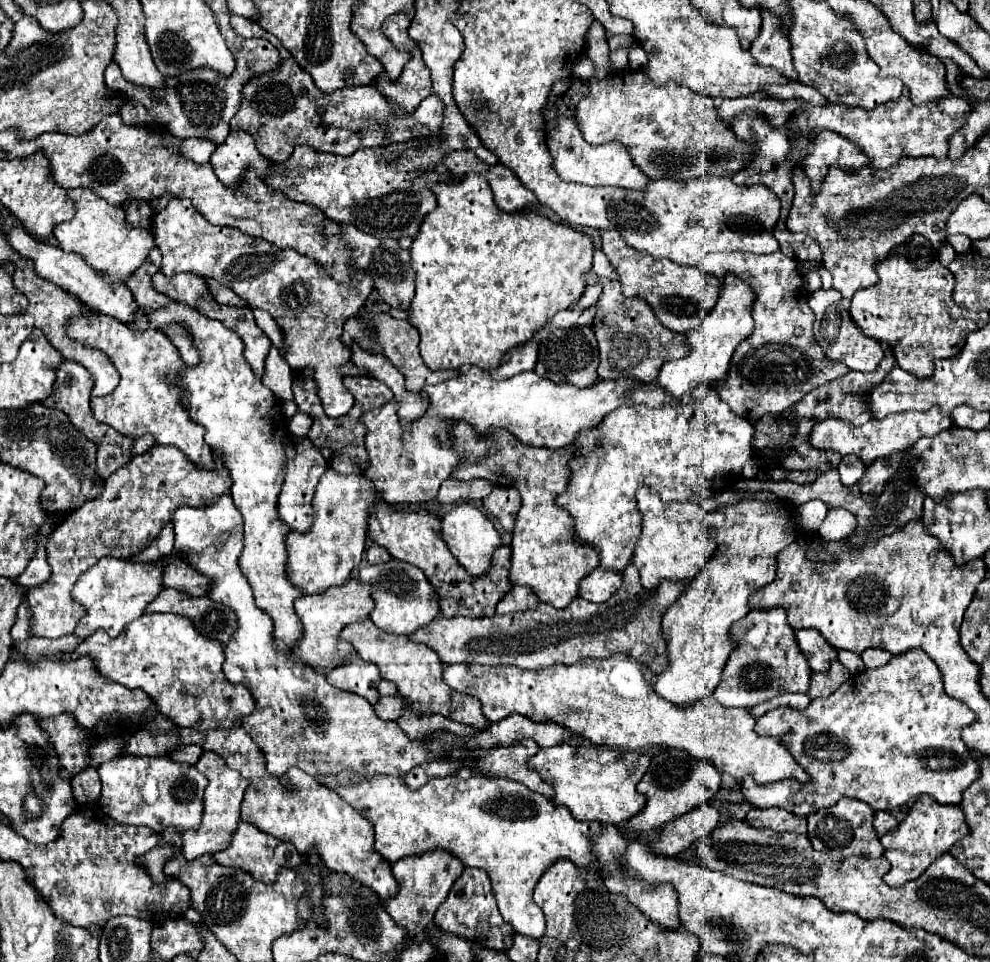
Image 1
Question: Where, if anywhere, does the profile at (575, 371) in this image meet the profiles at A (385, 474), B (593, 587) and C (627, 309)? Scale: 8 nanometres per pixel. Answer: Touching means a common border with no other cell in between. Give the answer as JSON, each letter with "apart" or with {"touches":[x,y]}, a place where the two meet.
{"A":{"touches":[563,382]},"B":"apart","C":{"touches":[597,351]}}

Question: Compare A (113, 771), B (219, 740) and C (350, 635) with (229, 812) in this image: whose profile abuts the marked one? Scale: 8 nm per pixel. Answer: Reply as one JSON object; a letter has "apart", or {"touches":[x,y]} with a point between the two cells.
{"A":{"touches":[202,798]},"B":{"touches":[236,770]},"C":"apart"}

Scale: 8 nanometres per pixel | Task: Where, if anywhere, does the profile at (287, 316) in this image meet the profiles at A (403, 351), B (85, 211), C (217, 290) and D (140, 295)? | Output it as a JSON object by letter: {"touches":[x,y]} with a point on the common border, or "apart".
{"A":{"touches":[346,319]},"B":{"touches":[154,237]},"C":{"touches":[228,288]},"D":{"touches":[161,256]}}

